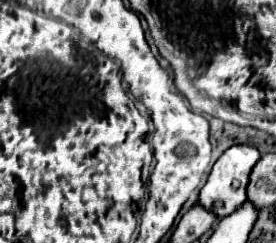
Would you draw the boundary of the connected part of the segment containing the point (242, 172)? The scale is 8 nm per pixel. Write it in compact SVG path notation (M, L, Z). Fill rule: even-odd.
M232 146L228 148L212 166L212 172L200 190L198 204L204 206L208 212L214 208L214 200L222 198L224 208L216 210L216 218L230 216L236 212L244 202L246 202L246 186L248 186L248 176L254 164L258 162L260 152L252 146ZM238 180L240 186L232 188L232 182Z

